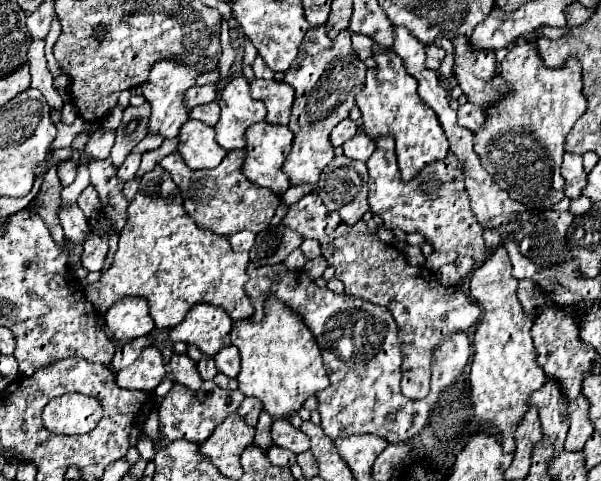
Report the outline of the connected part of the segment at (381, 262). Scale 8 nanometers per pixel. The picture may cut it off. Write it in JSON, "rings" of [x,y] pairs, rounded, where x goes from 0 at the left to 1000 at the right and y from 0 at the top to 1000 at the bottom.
{"rings":[[[526,401],[506,405],[499,418],[483,426],[469,468],[499,484],[506,497],[526,497],[536,514],[536,534],[549,555],[559,559],[556,576],[566,580],[576,597],[579,613],[609,622],[626,634],[639,634],[662,684],[666,713],[672,730],[669,755],[669,817],[679,830],[702,830],[715,809],[715,755],[719,730],[732,721],[732,713],[752,696],[755,688],[779,688],[799,663],[799,634],[779,617],[765,597],[715,601],[705,580],[705,559],[679,547],[676,530],[656,509],[642,509],[626,497],[622,484],[612,480],[606,459],[592,468],[576,468],[559,439],[546,439],[536,414]]]}

